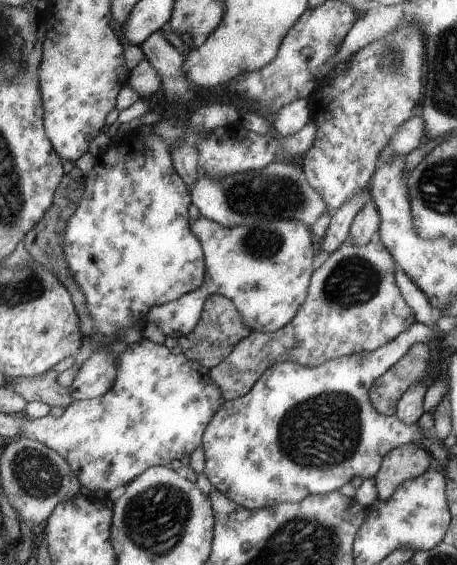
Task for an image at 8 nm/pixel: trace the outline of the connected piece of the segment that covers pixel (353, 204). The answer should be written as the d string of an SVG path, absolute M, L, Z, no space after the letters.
M369 189L346 202L339 210L332 212L331 222L326 235L320 240L320 247L326 253L335 252L342 244L348 242L349 230L356 214L370 199Z

